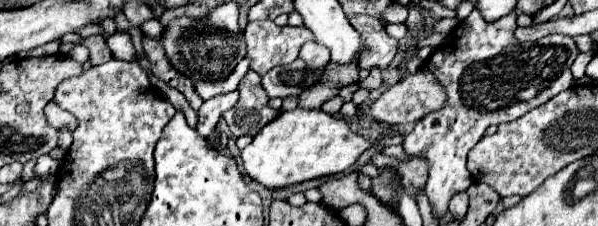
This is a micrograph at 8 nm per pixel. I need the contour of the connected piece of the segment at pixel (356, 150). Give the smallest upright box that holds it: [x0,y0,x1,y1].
[240,108,372,190]

